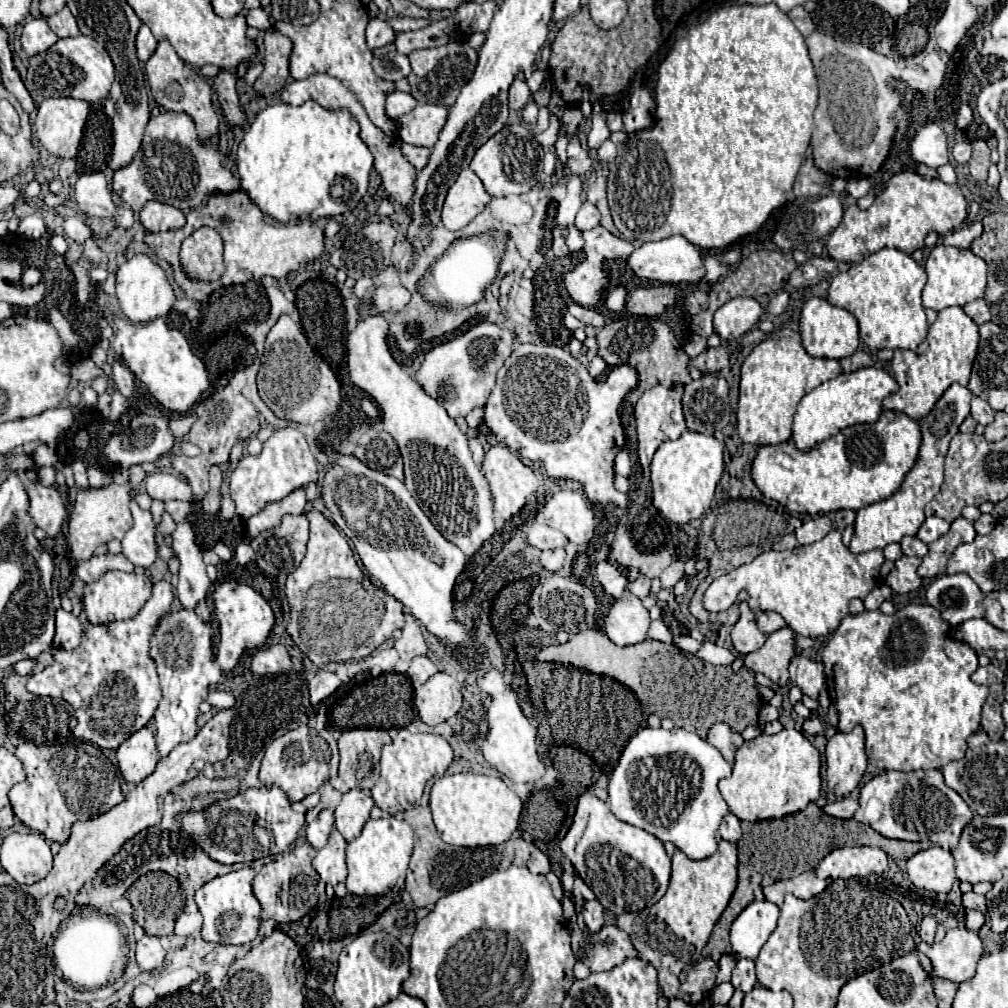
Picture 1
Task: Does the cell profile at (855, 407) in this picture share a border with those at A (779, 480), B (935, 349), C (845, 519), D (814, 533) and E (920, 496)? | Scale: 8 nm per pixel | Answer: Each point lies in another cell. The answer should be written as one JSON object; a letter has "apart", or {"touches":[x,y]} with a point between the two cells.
{"A":{"touches":[835,433]},"B":{"touches":[896,391]},"C":"apart","D":"apart","E":"apart"}

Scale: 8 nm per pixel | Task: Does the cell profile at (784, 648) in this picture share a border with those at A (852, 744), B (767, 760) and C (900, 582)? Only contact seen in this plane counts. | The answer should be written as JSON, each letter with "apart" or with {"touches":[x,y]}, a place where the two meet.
{"A":"apart","B":"apart","C":"apart"}

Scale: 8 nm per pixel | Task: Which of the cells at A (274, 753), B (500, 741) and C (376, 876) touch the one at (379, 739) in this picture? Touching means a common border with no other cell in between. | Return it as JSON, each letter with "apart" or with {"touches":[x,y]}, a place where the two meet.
{"A":{"touches":[339,762]},"B":"apart","C":"apart"}

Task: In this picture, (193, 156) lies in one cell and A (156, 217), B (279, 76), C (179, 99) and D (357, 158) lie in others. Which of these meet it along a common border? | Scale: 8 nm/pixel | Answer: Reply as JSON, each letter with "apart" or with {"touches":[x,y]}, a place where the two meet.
{"A":{"touches":[163,203]},"B":"apart","C":{"touches":[195,126]},"D":{"touches":[238,178]}}

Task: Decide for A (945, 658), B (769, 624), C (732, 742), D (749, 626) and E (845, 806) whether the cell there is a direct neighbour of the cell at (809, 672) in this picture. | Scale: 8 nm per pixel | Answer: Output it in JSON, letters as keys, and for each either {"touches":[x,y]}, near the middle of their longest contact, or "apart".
{"A":{"touches":[824,674]},"B":"apart","C":"apart","D":"apart","E":"apart"}

